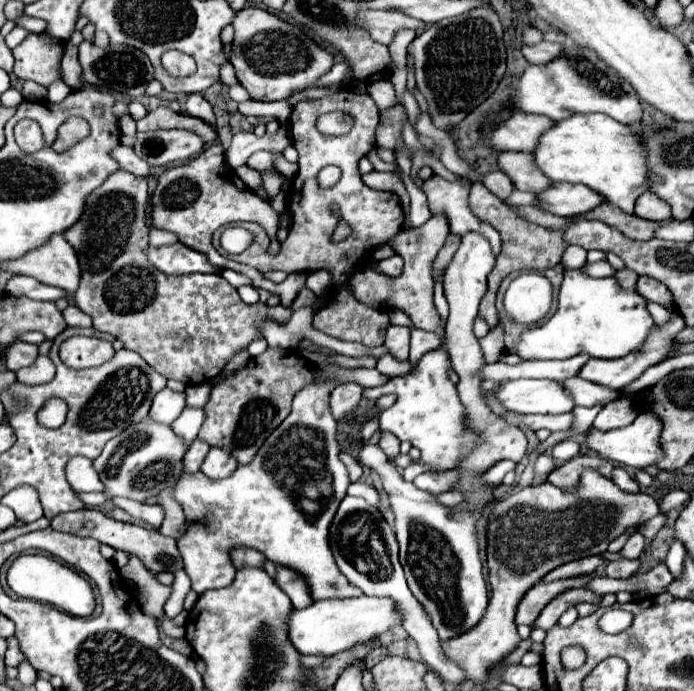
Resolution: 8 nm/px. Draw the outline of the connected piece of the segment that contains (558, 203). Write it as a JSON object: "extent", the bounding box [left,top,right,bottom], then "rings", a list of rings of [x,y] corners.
{"extent":[541,184,603,216],"rings":[[[553,184],[541,192],[541,208],[555,216],[583,216],[591,208],[603,204],[603,196],[583,184]]]}

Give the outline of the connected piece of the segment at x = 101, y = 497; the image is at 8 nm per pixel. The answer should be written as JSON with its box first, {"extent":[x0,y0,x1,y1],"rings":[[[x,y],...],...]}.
{"extent":[77,492,107,506],"rings":[[[103,492],[99,493],[82,493],[77,494],[87,506],[101,506],[107,500]]]}

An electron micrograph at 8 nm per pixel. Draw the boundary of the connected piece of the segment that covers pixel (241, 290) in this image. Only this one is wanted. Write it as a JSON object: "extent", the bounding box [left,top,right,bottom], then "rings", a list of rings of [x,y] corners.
{"extent":[237,285,259,304],"rings":[[[251,285],[241,286],[237,289],[240,298],[246,304],[255,304],[259,301],[259,293],[257,289]]]}

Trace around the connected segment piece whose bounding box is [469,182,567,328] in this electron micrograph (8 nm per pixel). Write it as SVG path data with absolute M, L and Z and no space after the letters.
M475 182L473 188L471 188L471 210L477 218L485 220L491 224L501 236L501 252L496 257L496 262L493 270L490 272L487 278L487 294L483 296L481 300L481 306L479 306L479 316L483 316L489 324L489 328L495 328L497 326L497 308L495 308L495 294L500 287L503 279L510 273L516 270L547 270L547 268L553 268L555 264L561 262L561 256L567 248L567 244L563 244L563 234L561 232L553 232L553 230L547 230L543 226L537 226L537 224L531 224L527 220L523 220L521 216L517 216L511 208L507 208L495 194L487 192L487 188L483 188L481 182Z

